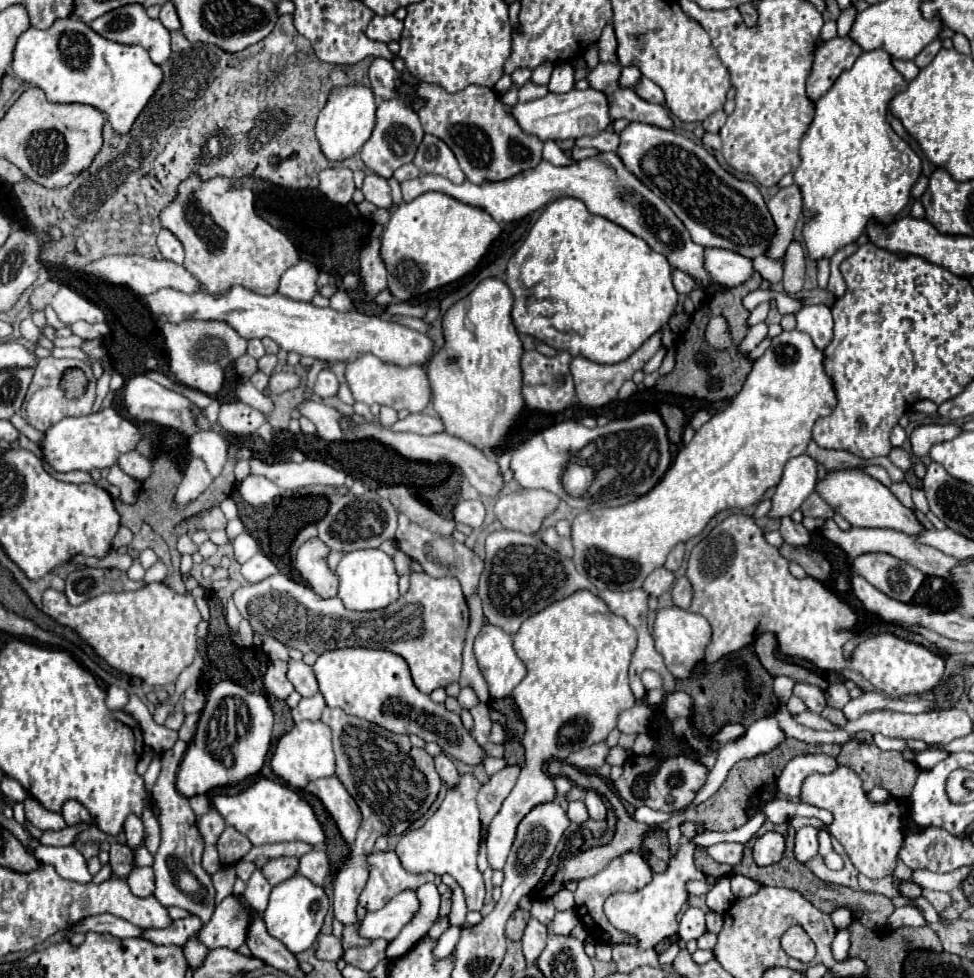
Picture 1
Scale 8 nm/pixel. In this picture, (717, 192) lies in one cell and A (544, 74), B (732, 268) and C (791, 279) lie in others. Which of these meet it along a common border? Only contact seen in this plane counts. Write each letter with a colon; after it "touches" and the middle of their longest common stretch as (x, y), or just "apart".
A: apart
B: touches (729, 249)
C: apart

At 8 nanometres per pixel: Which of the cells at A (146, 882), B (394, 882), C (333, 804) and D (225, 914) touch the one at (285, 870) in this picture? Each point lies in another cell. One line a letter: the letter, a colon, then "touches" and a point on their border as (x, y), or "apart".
A: apart
B: apart
C: apart
D: apart

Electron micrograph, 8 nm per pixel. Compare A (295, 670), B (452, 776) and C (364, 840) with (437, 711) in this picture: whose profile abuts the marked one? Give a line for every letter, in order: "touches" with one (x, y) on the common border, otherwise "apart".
A: touches (316, 679)
B: touches (447, 754)
C: touches (367, 720)

